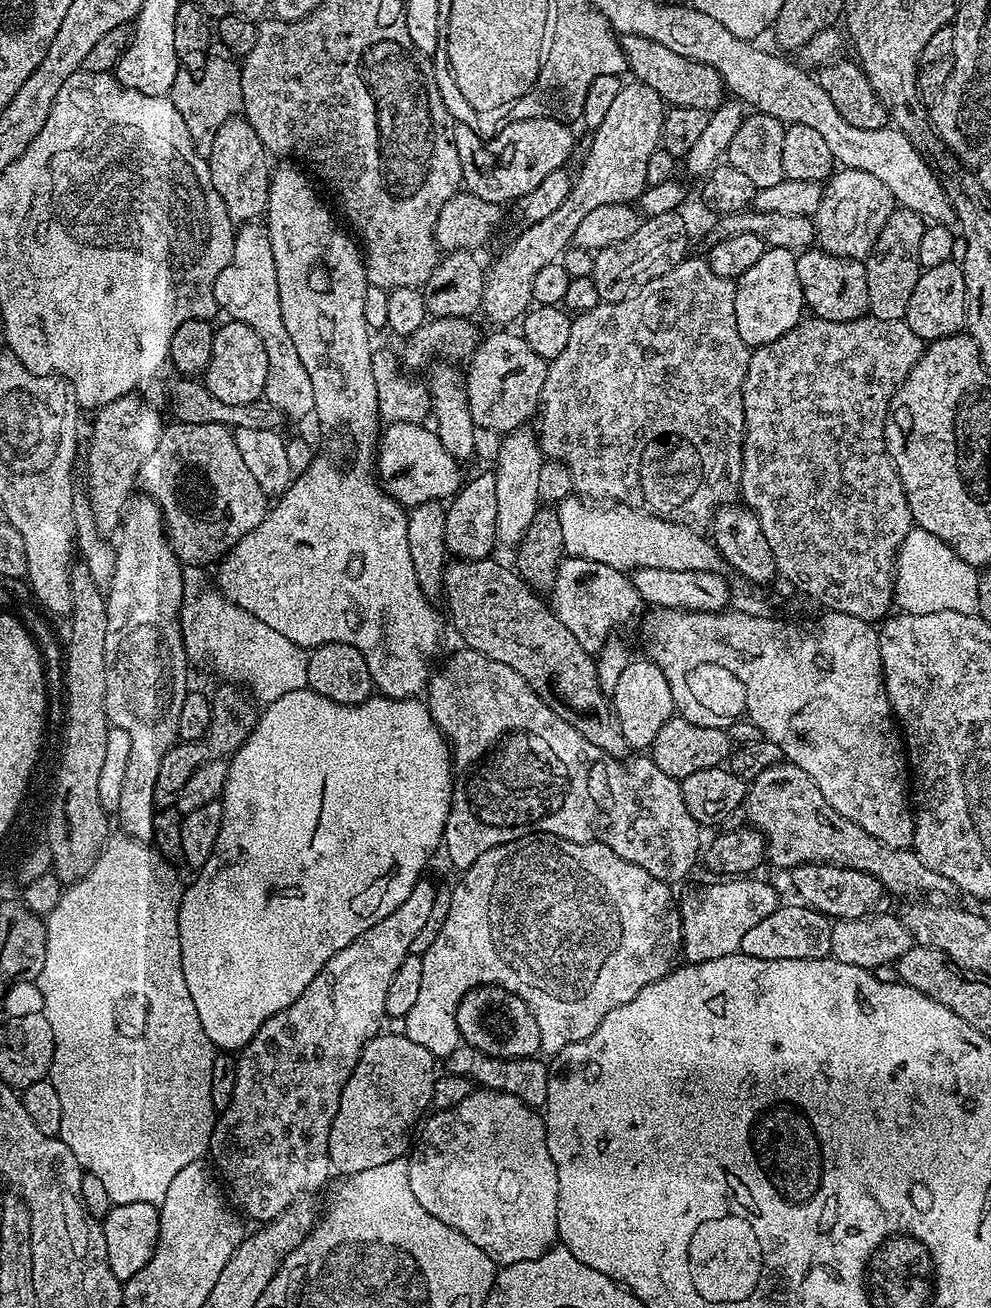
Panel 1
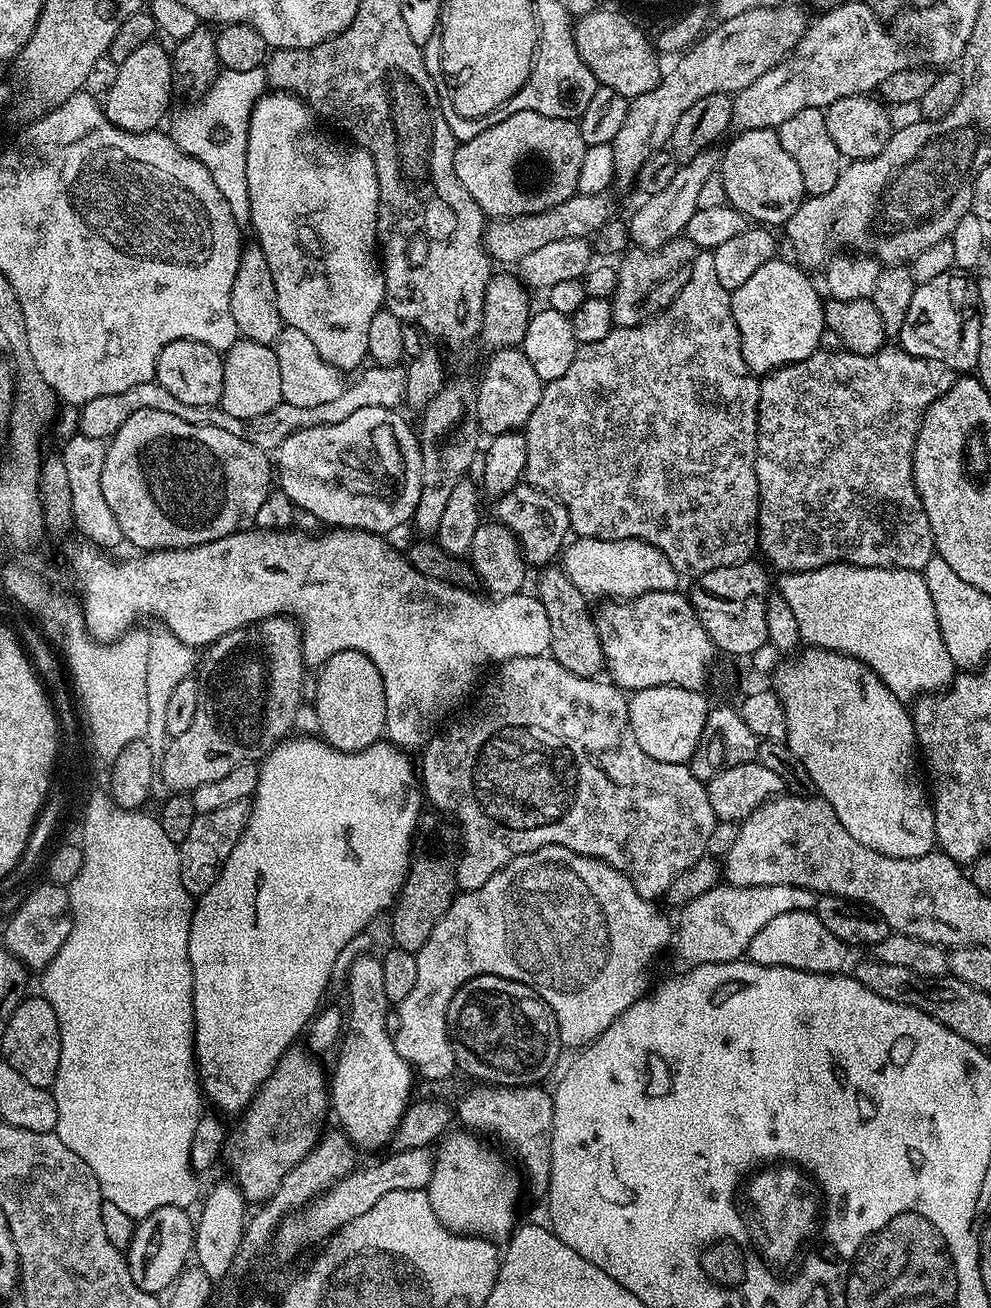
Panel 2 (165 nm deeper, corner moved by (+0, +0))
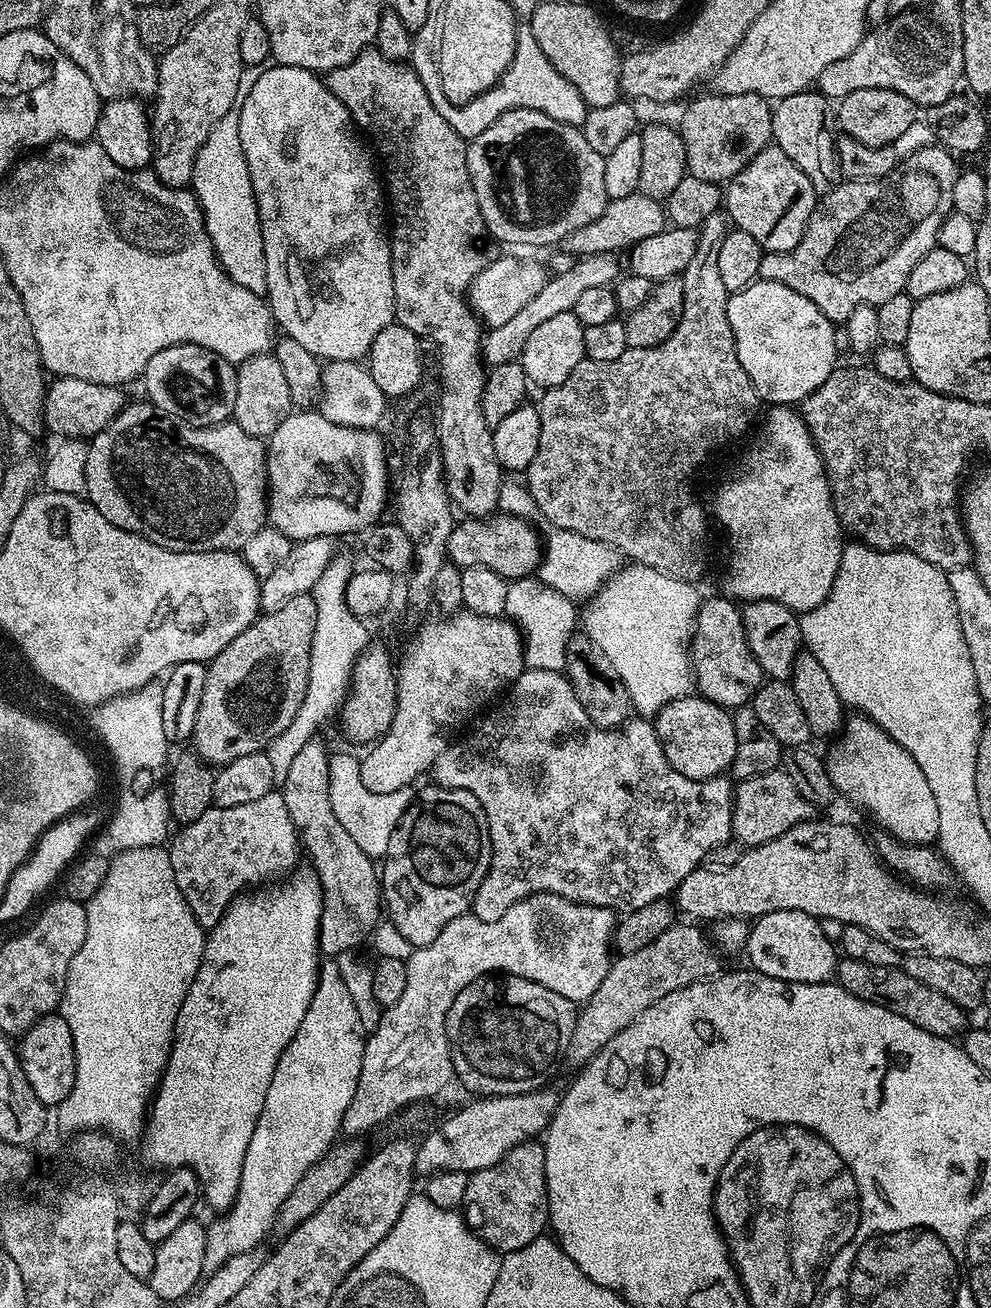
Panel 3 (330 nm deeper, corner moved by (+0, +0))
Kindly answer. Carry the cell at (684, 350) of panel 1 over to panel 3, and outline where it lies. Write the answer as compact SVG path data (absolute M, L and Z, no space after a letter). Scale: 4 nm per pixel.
M715 214L706 218L704 224L701 224L698 229L698 246L694 250L694 258L690 258L690 266L682 273L684 281L684 301L682 302L682 318L678 322L678 326L674 330L674 334L670 334L670 338L666 338L666 342L662 342L658 346L650 346L649 348L628 348L618 358L614 358L614 362L594 362L593 360L585 358L582 362L578 362L578 366L574 366L574 370L570 373L570 378L566 378L566 382L562 382L562 386L554 386L547 389L543 393L544 396L538 401L540 409L540 421L542 422L542 434L538 434L538 454L534 454L534 462L530 462L530 466L526 470L526 485L530 495L533 496L534 502L537 503L537 510L541 517L549 520L548 524L553 528L561 528L562 530L573 531L574 534L582 534L585 538L593 539L594 542L602 542L609 544L616 549L621 557L627 558L629 561L645 564L648 568L658 570L667 576L673 576L679 580L687 580L689 582L699 581L699 576L704 572L704 539L708 536L708 520L710 524L710 516L703 512L696 504L684 504L680 509L676 509L676 500L684 500L688 496L688 483L692 480L692 475L700 468L700 463L707 458L711 452L716 452L719 448L727 446L731 440L736 440L748 427L752 424L752 419L756 416L756 404L758 405L758 397L754 386L750 382L750 378L746 374L746 370L742 370L742 362L738 362L738 350L734 346L734 334L730 330L730 322L726 318L726 306L728 305L729 293L726 290L725 284L722 283L722 277L718 270L718 249L722 247L722 238L726 238L726 234L730 230L730 224L723 215Z

